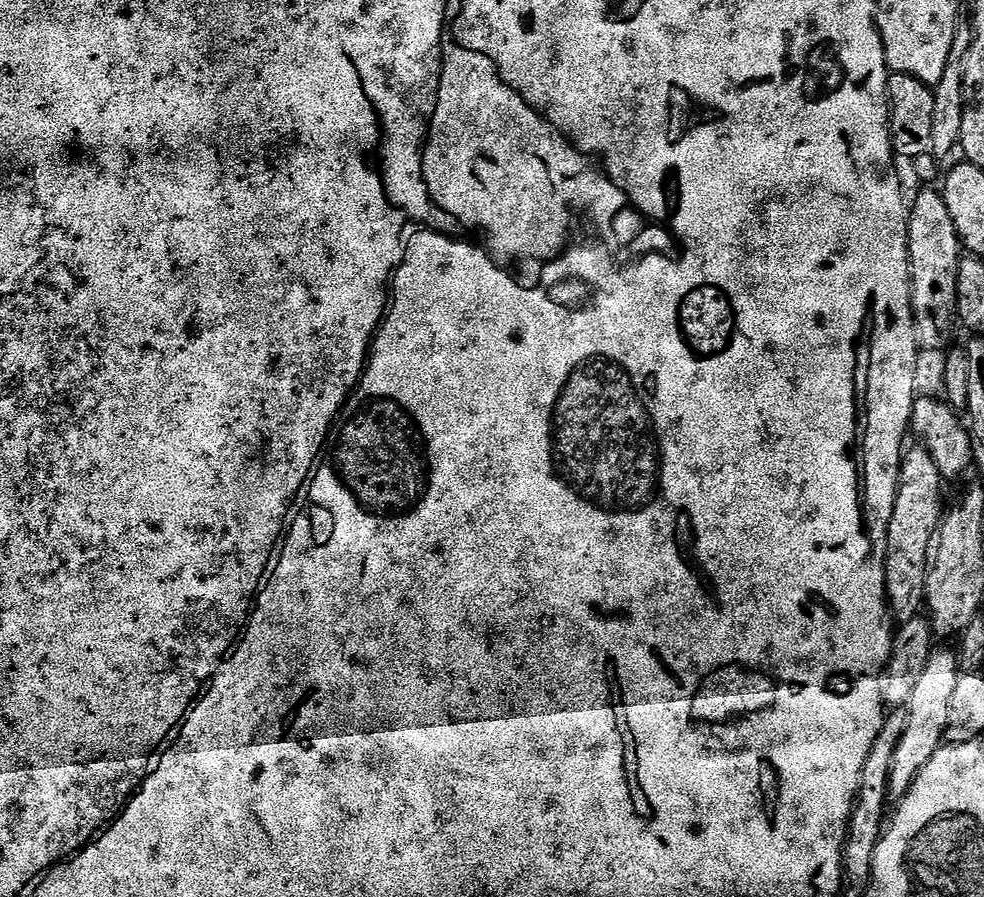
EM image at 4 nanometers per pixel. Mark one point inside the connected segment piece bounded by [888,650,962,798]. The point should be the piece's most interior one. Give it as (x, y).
(929, 714)

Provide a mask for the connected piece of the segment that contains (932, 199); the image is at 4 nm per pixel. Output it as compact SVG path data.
M932 186L921 187L921 192L917 194L916 201L913 199L910 204L908 214L908 257L912 262L912 313L916 315L916 334L925 349L940 348L948 340L948 335L952 332L952 320L957 319L956 315L956 291L958 290L958 274L960 270L960 262L962 259L962 245L958 238L958 230L954 230L954 218L950 218L950 210L947 209L947 204L944 201L943 191L937 190Z

